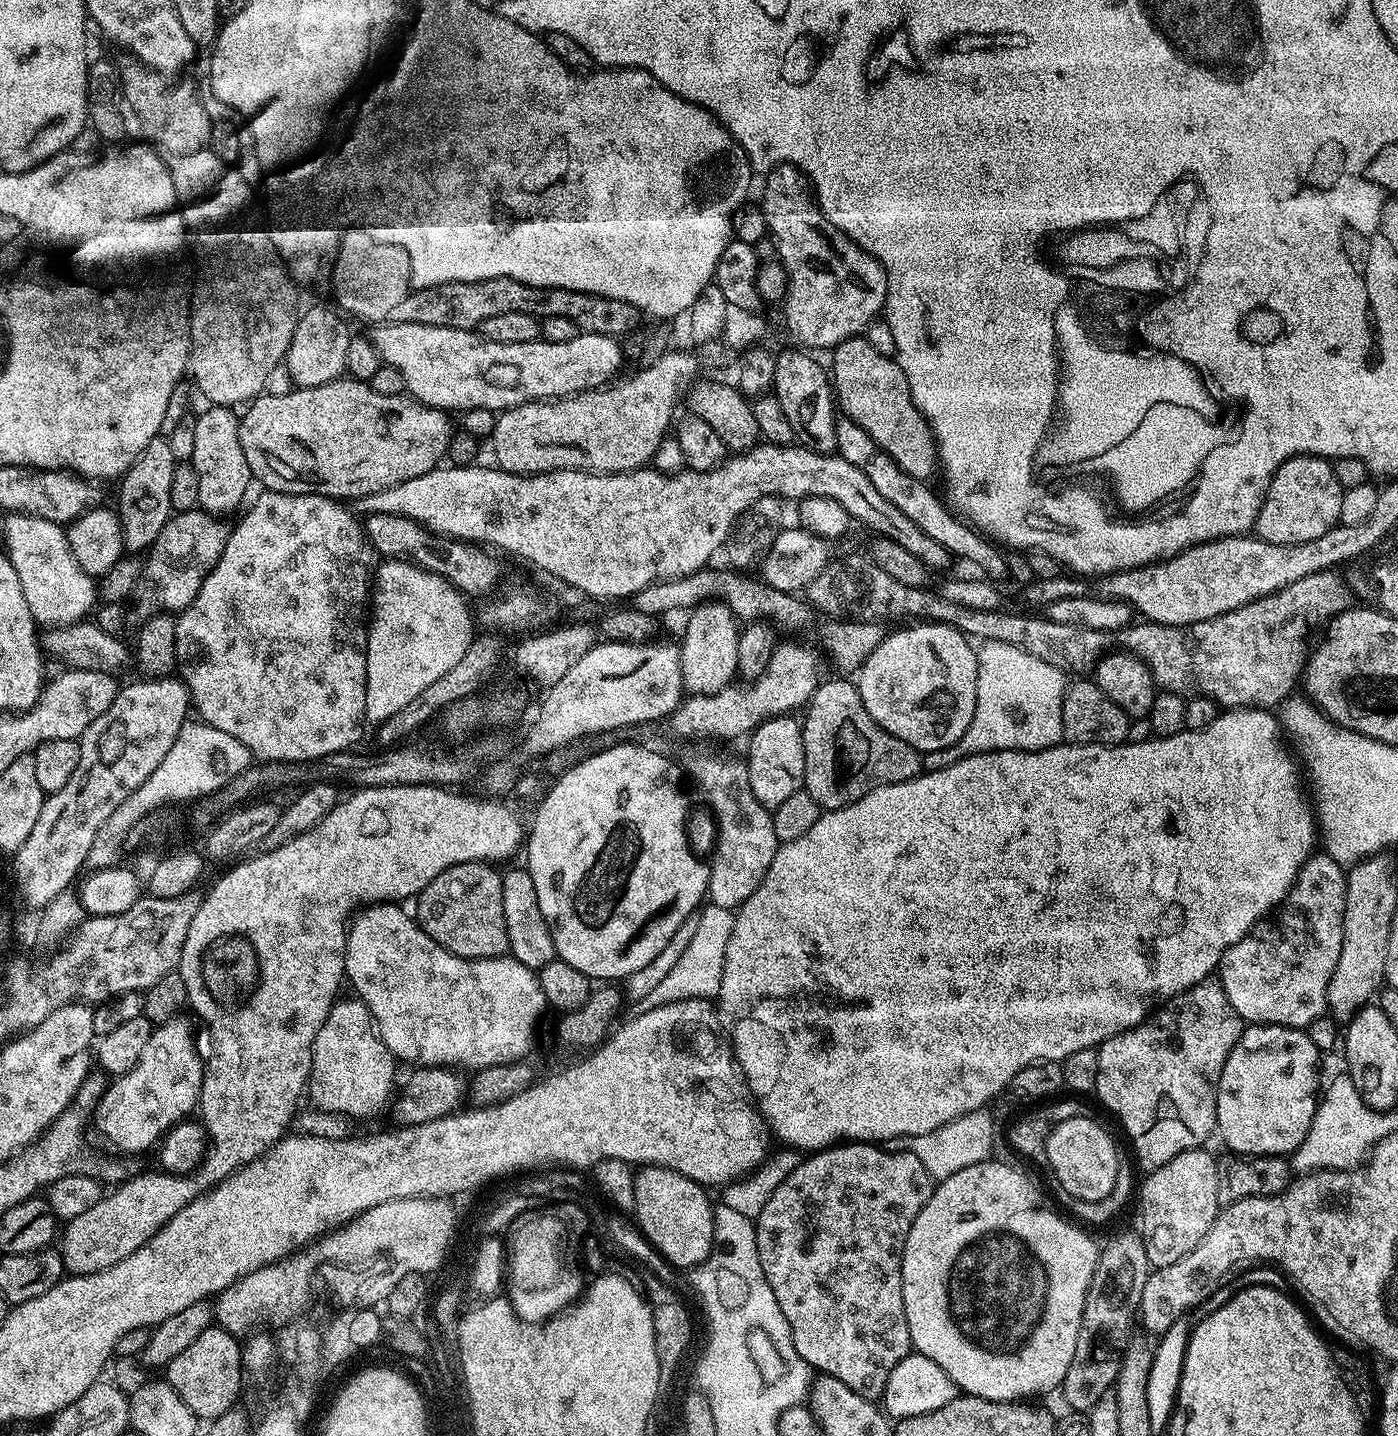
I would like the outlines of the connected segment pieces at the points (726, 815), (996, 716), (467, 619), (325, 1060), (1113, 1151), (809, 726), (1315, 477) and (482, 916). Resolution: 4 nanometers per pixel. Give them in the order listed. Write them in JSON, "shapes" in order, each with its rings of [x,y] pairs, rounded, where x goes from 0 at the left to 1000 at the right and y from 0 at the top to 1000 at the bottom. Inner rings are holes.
{"shapes":[[[[501,519],[490,520],[492,522],[487,525],[486,531],[491,540],[493,538],[496,542],[501,543],[501,549],[506,554],[506,560],[512,568],[512,577],[515,579],[512,582],[512,594],[508,598],[505,623],[507,629],[526,634],[542,618],[551,600],[554,600],[557,586],[552,566],[539,556],[535,533],[530,527],[529,529],[518,524],[506,524],[498,520]]],[[[710,446],[700,449],[698,460],[698,494],[692,508],[710,510],[710,524],[745,524],[761,515],[760,489],[763,478],[762,469],[751,464],[751,461],[745,461],[745,458],[740,458],[740,455],[728,450]]],[[[280,389],[274,391],[275,393],[272,396],[268,396],[268,398],[268,409],[265,412],[265,434],[263,435],[263,458],[262,458],[262,494],[260,495],[261,502],[264,505],[271,506],[275,501],[279,500],[280,498],[284,497],[285,494],[288,492],[293,491],[296,486],[299,485],[302,481],[305,480],[305,478],[310,477],[313,475],[313,472],[316,471],[316,469],[320,467],[324,466],[330,457],[333,455],[333,453],[337,450],[339,445],[339,429],[336,425],[335,419],[333,417],[333,413],[329,410],[323,407],[320,404],[316,403],[313,400],[310,398],[305,398],[304,396],[299,396],[294,391],[290,391],[288,390],[281,390]]],[[[241,696],[233,712],[230,712],[230,717],[227,717],[227,720],[225,723],[223,747],[220,749],[219,763],[232,774],[244,774],[245,776],[253,777],[255,780],[263,780],[281,768],[282,761],[284,760],[283,743],[285,743],[285,739],[280,732],[273,726],[272,719],[269,718],[266,712],[265,703],[261,701],[260,696],[251,696]]],[[[764,777],[759,783],[752,783],[748,804],[750,804],[750,813],[755,818],[756,825],[759,828],[768,831],[771,835],[777,838],[784,838],[786,835],[791,834],[797,828],[797,822],[800,819],[800,797],[795,795],[795,791],[784,780],[778,777]]],[[[590,473],[582,481],[574,496],[575,508],[575,524],[577,525],[577,539],[574,551],[585,558],[587,563],[594,564],[604,563],[608,558],[614,558],[617,553],[622,553],[622,550],[628,550],[628,547],[637,547],[642,545],[652,543],[660,538],[660,526],[654,519],[645,517],[645,514],[639,514],[619,494],[617,489],[617,483],[612,476],[607,474]]],[[[935,316],[924,318],[916,322],[916,327],[910,331],[897,366],[898,373],[906,378],[931,378],[945,375],[946,372],[948,372],[953,367],[959,365],[961,343],[961,339],[957,336],[956,327],[952,320]]],[[[330,600],[316,606],[308,617],[297,625],[297,640],[310,656],[325,666],[347,669],[363,663],[362,636],[359,632],[359,609],[349,600]]]]}

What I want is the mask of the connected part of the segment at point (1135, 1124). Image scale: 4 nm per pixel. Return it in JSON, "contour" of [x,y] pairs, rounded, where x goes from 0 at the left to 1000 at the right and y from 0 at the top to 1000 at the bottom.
{"contour":[[[865,681],[851,687],[848,691],[843,692],[838,696],[833,697],[821,710],[817,711],[814,714],[801,719],[798,721],[795,721],[793,724],[786,728],[785,753],[783,761],[783,765],[787,765],[801,779],[805,790],[810,793],[810,800],[809,799],[809,802],[811,803],[812,810],[813,811],[815,810],[818,813],[818,815],[819,817],[828,815],[828,812],[834,812],[834,809],[837,809],[837,806],[843,806],[843,804],[845,804],[848,801],[863,797],[865,796],[863,794],[868,791],[871,788],[870,760],[874,748],[874,742],[877,742],[877,737],[880,734],[880,731],[883,731],[883,728],[886,726],[887,721],[889,720],[891,715],[891,711],[887,710],[887,708],[883,703],[883,701],[880,701],[880,695],[877,695],[877,689],[873,686],[872,682]]]}

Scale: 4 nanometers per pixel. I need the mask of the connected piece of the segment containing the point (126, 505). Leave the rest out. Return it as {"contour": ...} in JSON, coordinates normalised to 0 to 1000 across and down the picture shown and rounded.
{"contour":[[[113,303],[99,316],[99,319],[92,325],[92,328],[85,332],[86,337],[86,354],[84,359],[87,364],[89,372],[89,381],[92,385],[102,385],[102,382],[108,382],[112,378],[113,372],[123,361],[124,357],[122,352],[122,338],[124,334],[124,327],[127,321],[124,315],[122,314],[120,304]]]}

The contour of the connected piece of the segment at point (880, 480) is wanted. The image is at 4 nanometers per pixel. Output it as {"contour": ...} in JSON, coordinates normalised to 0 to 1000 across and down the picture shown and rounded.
{"contour":[[[599,292],[598,315],[605,322],[608,322],[608,325],[614,325],[614,327],[617,327],[619,333],[622,333],[625,341],[628,341],[628,344],[631,344],[631,347],[634,347],[637,352],[642,352],[642,355],[645,355],[645,358],[648,358],[648,361],[651,361],[651,364],[654,364],[654,366],[657,366],[660,372],[665,372],[665,375],[668,375],[668,377],[671,377],[671,380],[674,380],[682,388],[687,387],[688,389],[699,393],[705,398],[702,399],[707,405],[715,405],[715,403],[721,401],[721,391],[719,385],[717,384],[715,385],[712,382],[713,380],[706,373],[699,370],[697,367],[692,368],[686,362],[687,360],[683,356],[678,357],[677,352],[667,343],[666,336],[655,334],[644,327],[631,313],[627,311],[627,308],[610,292]]]}

